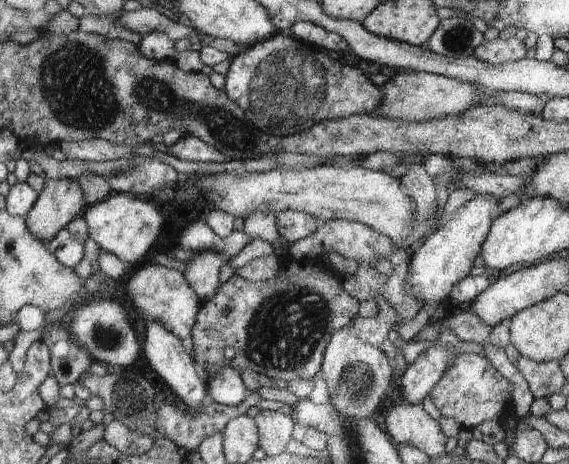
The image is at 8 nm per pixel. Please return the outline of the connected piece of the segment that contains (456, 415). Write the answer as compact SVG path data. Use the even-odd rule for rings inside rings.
M459 351L457 353L453 364L430 391L433 405L439 409L443 417L453 417L461 428L472 430L483 422L493 422L493 419L499 422L501 415L505 415L507 397L511 397L513 383L505 379L483 354Z

